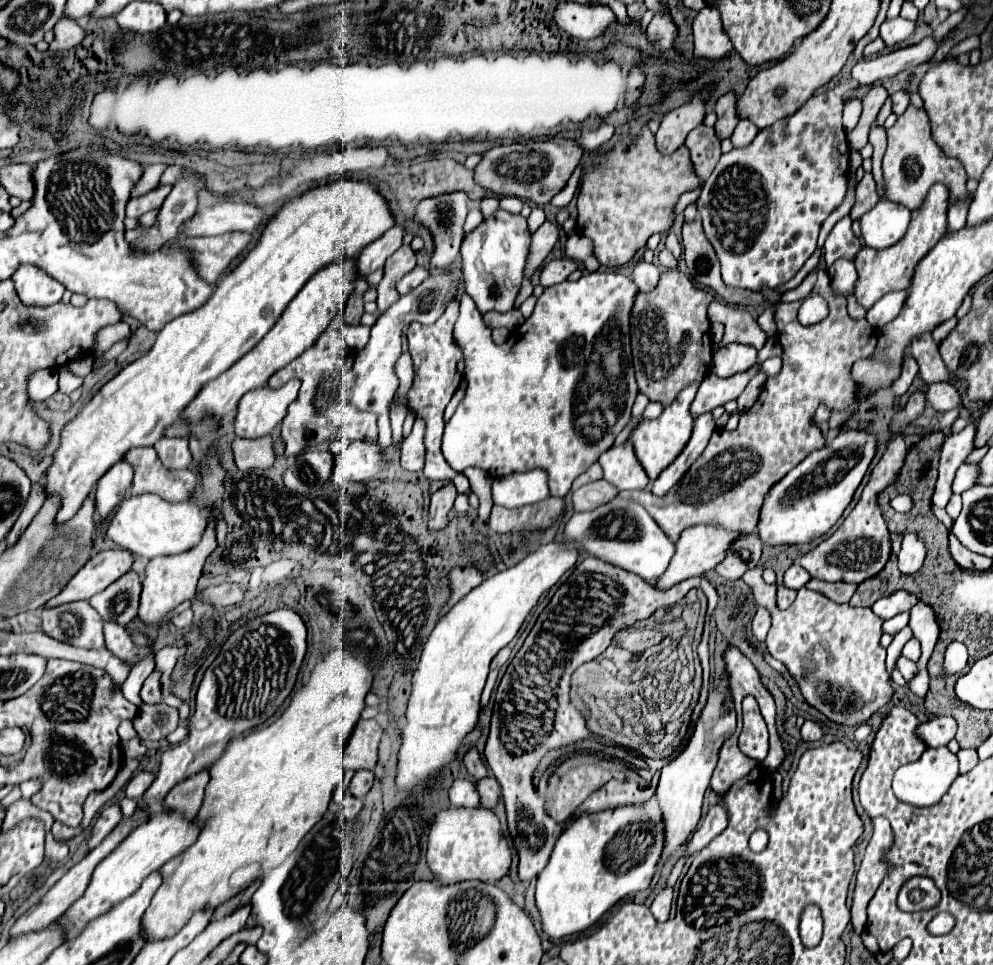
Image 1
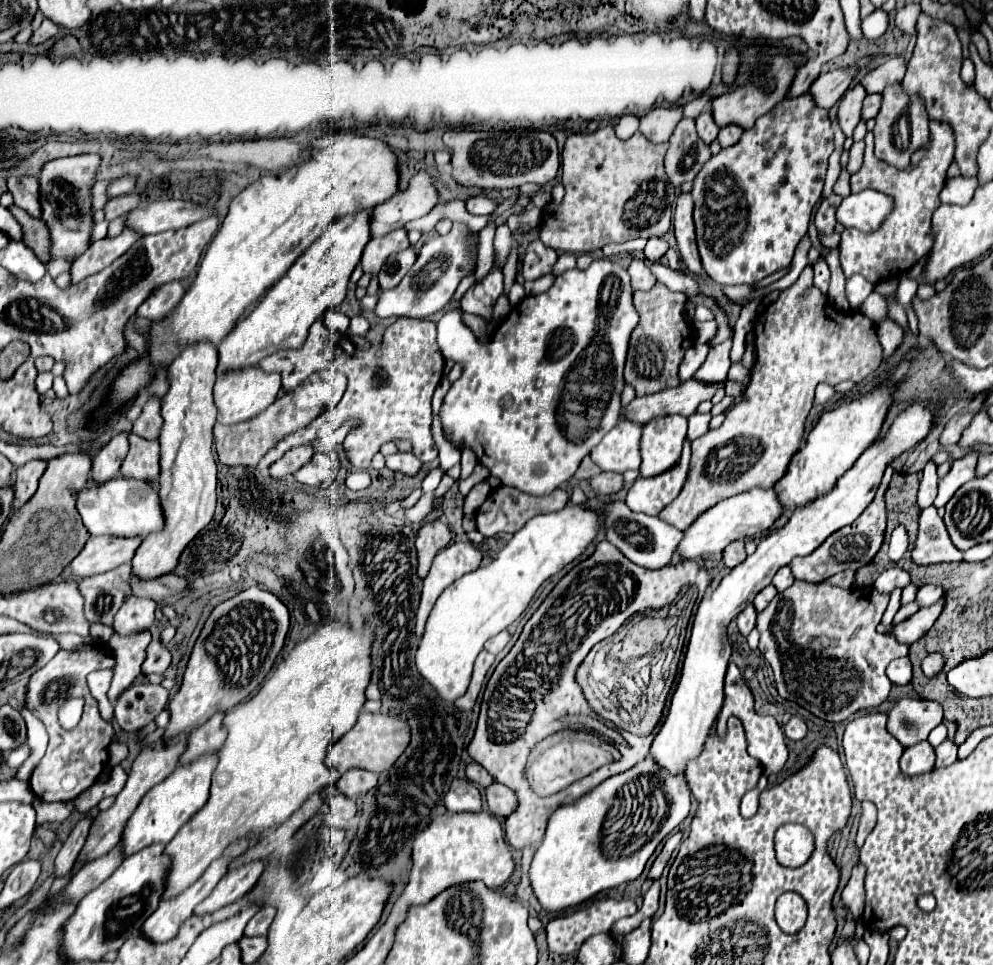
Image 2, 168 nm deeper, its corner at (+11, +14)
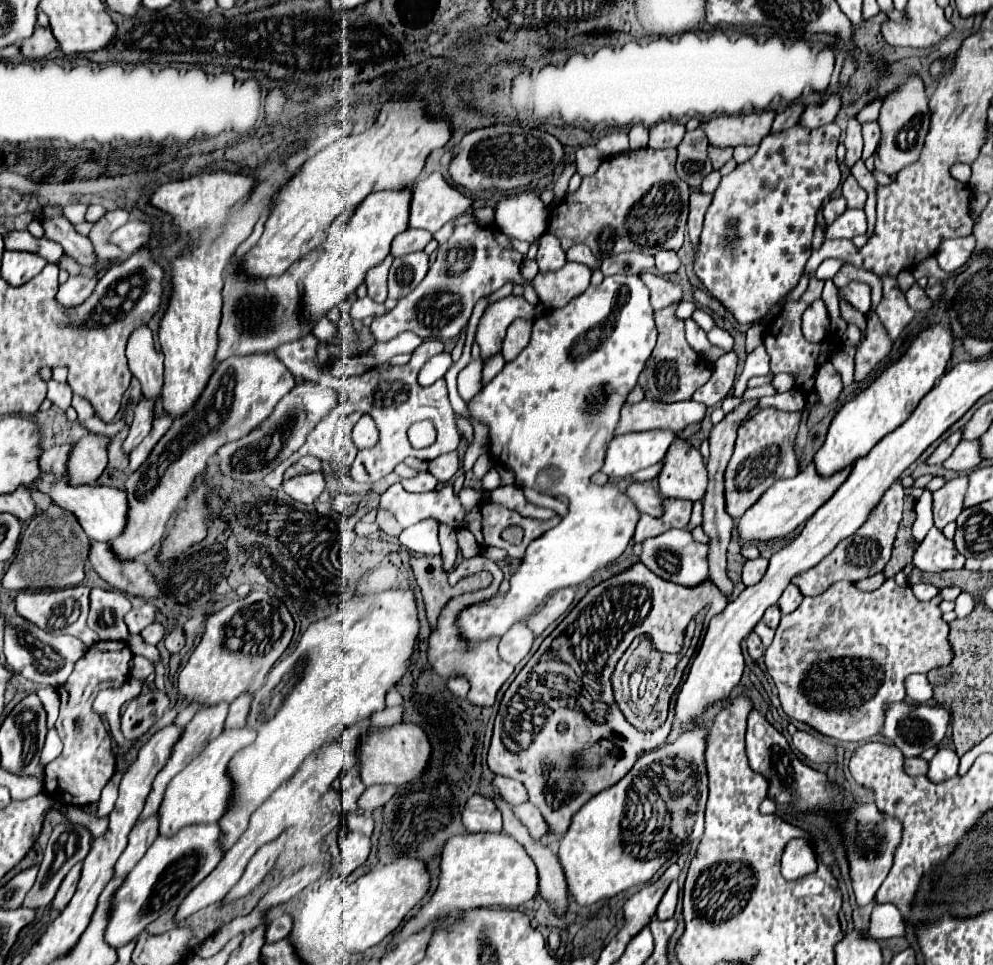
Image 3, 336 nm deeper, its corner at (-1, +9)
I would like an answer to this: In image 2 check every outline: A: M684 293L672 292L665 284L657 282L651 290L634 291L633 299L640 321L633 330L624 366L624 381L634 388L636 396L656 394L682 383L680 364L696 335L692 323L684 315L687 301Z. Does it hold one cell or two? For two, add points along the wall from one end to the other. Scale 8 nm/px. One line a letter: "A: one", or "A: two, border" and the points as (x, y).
A: one

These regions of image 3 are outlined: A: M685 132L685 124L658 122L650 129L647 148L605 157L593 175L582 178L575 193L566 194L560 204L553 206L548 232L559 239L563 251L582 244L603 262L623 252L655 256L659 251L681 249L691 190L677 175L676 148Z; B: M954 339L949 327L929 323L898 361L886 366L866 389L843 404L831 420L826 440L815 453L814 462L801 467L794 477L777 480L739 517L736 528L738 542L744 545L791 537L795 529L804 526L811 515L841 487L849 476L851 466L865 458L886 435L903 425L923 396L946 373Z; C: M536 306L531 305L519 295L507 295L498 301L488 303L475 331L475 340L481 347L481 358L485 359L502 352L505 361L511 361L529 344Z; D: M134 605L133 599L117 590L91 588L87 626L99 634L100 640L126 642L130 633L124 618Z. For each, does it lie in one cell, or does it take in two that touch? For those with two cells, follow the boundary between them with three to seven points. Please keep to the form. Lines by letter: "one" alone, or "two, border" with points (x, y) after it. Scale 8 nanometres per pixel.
A: two, border (648, 146), (653, 148), (675, 148)
B: two, border (814, 462), (814, 468), (822, 478), (827, 478), (846, 466), (850, 467)
C: two, border (532, 320), (518, 317), (508, 325), (501, 343), (502, 351)
D: one

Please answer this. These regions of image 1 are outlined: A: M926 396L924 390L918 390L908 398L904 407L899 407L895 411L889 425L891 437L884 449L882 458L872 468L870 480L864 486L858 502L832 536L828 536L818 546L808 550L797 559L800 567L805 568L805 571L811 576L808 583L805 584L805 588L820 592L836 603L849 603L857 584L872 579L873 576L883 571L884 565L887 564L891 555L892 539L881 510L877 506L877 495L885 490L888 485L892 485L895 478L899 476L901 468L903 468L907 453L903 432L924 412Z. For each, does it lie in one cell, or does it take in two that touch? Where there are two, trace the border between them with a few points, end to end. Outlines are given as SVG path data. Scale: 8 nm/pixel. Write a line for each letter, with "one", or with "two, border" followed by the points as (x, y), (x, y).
A: two, border (811, 577), (828, 581), (848, 581), (856, 584)

